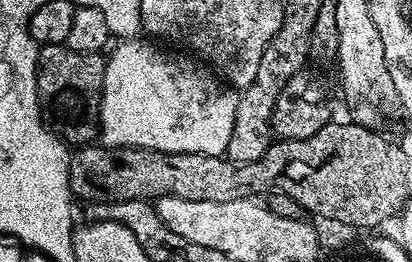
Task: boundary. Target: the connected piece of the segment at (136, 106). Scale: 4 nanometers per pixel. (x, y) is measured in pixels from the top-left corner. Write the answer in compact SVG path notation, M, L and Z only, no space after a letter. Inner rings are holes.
M145 37L125 39L113 52L108 52L99 112L100 142L107 147L142 147L148 151L224 156L227 141L231 141L231 129L235 129L238 92L232 87L217 87L217 82L209 79L201 67L181 63L181 53L164 51L148 41L153 42Z

